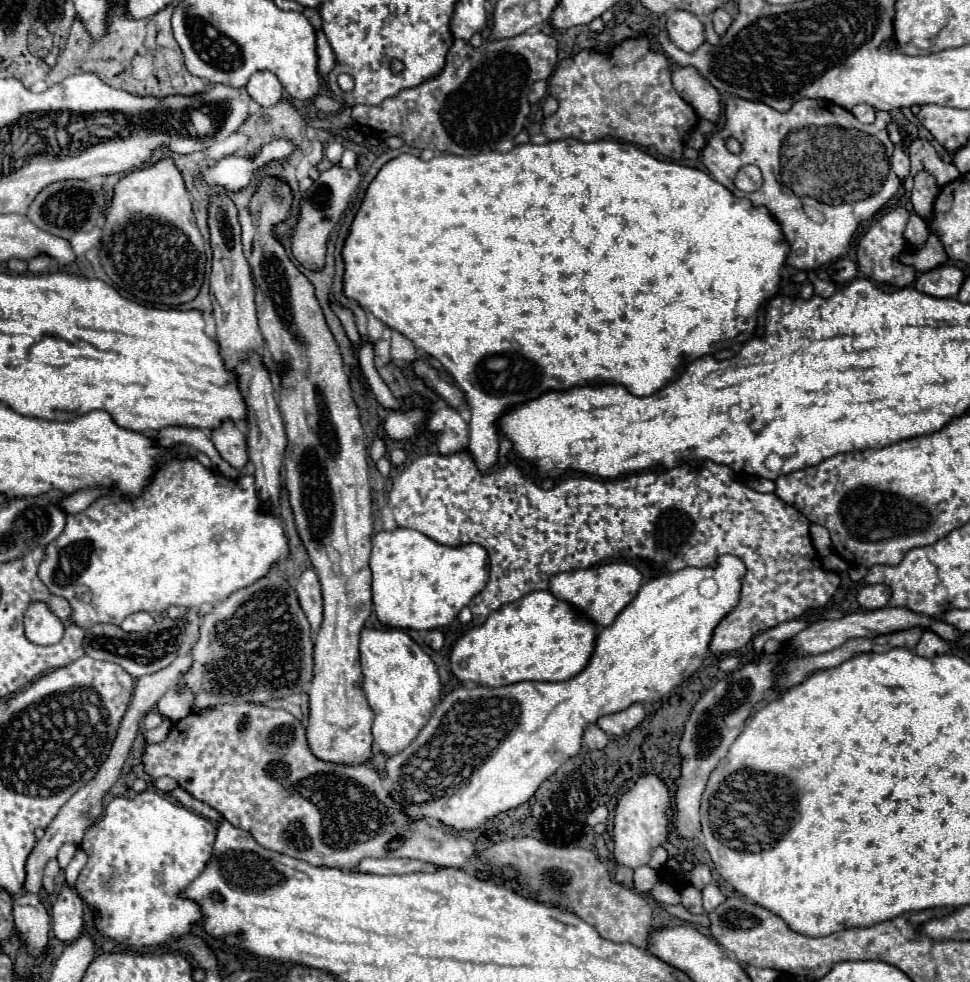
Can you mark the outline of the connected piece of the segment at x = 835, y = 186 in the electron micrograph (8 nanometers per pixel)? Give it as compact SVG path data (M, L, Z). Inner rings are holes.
M732 97L726 103L726 125L722 131L716 131L712 135L706 149L702 151L702 161L708 173L734 195L740 195L740 191L732 183L736 171L748 163L756 165L762 171L764 183L758 191L748 193L746 197L756 207L764 205L770 215L780 223L784 239L790 245L786 263L802 271L812 271L846 255L858 225L870 219L888 199L896 195L898 177L890 169L890 159L894 155L894 143L890 141L888 133L890 121L892 115L888 111L878 111L876 121L872 125L864 125L850 111L822 99L798 99L786 113L782 113L760 101ZM728 137L740 141L742 153L728 153Z

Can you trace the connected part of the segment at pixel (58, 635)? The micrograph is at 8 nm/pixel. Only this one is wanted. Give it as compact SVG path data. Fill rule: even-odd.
M32 601L24 615L26 639L34 645L54 645L64 637L66 625L44 601Z

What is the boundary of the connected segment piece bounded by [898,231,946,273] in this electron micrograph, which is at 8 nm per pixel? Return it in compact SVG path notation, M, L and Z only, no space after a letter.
M930 231L926 247L922 247L920 251L902 255L898 261L900 261L902 265L910 265L910 267L914 267L916 271L922 273L922 271L928 271L928 269L944 263L944 261L946 261L946 253L942 251L942 245L938 243L936 234Z

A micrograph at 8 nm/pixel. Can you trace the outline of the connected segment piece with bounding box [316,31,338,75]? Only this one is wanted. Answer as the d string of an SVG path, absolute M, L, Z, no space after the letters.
M318 31L318 41L316 43L318 43L318 69L320 69L320 73L328 75L338 63L336 55L334 55L334 51L332 51L332 47L330 47L330 43L328 43L328 39L322 31Z

